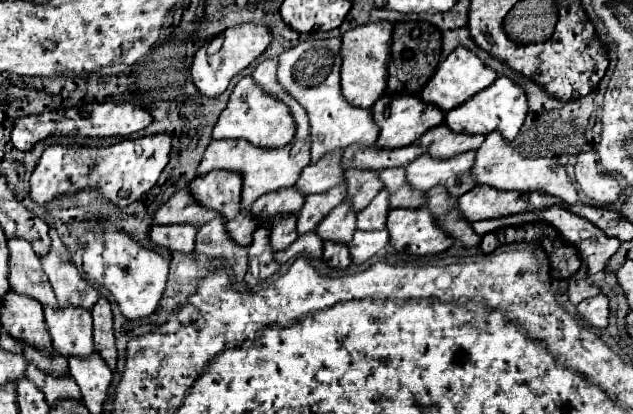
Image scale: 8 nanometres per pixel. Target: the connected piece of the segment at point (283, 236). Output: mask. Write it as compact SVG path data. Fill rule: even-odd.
M285 216L285 220L277 220L277 224L273 224L271 228L271 248L275 252L285 250L289 244L293 244L297 240L297 230L295 230L295 220L297 216Z

